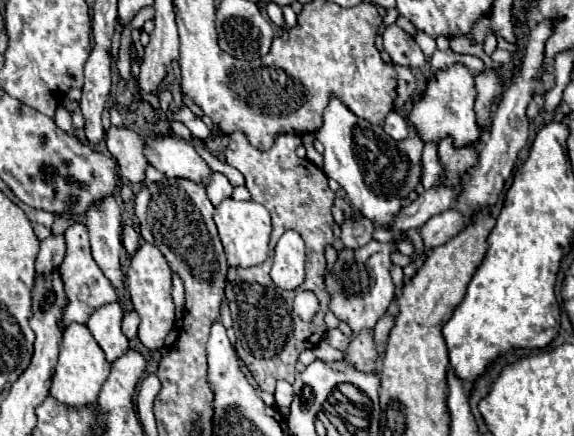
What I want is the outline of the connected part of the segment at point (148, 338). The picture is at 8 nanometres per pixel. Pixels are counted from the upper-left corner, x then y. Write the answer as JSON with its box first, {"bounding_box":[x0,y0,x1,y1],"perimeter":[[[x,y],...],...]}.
{"bounding_box":[126,242,174,350],"perimeter":[[[144,242],[138,252],[132,256],[132,264],[126,272],[128,292],[134,304],[134,310],[140,316],[138,338],[148,350],[158,350],[164,346],[164,338],[174,326],[174,302],[172,302],[172,270],[168,268],[160,250],[148,242]]]}

